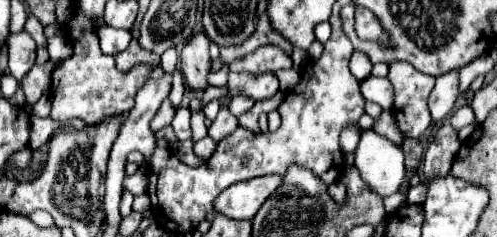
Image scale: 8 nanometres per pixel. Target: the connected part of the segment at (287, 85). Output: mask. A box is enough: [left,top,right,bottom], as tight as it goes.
[275,69,301,92]

